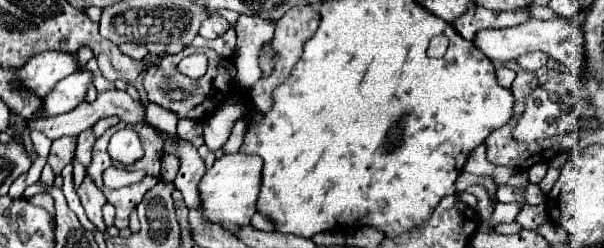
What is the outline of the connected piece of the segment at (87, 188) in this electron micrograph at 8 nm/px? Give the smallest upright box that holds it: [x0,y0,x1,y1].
[77,175,107,231]

